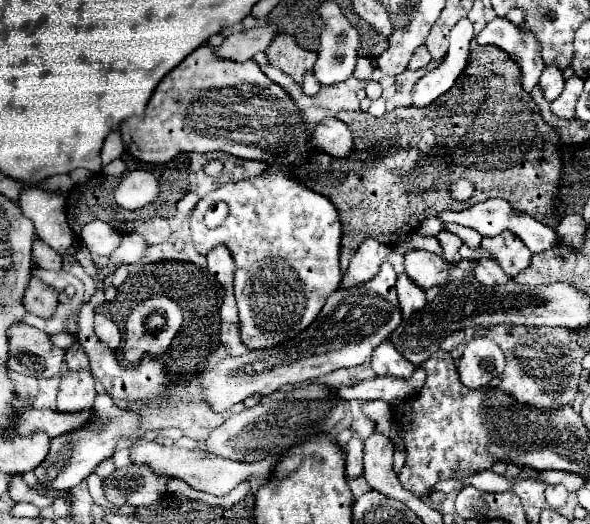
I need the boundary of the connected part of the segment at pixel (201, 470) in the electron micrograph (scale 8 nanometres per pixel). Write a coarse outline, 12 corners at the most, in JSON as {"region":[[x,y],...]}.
{"region":[[139,440],[131,462],[223,496],[249,476],[269,478],[277,456],[233,462]]}

